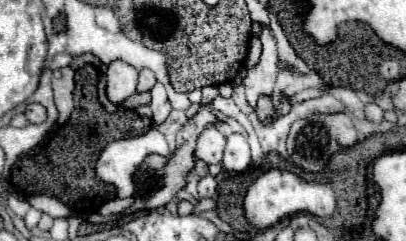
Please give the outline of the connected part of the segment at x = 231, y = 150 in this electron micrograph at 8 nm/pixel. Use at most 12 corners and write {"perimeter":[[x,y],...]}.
{"perimeter":[[244,135],[226,137],[226,171],[250,165],[250,147]]}

